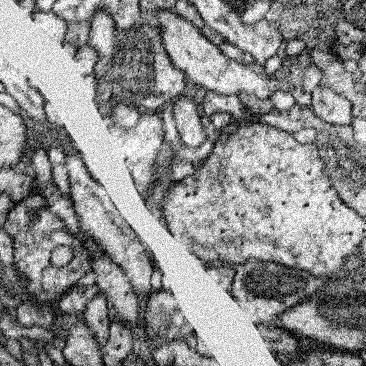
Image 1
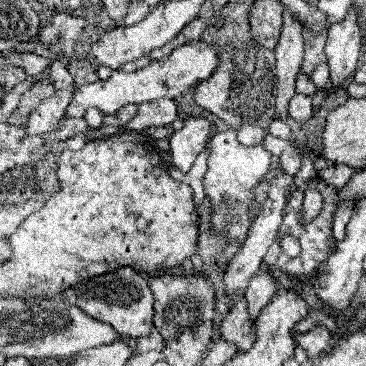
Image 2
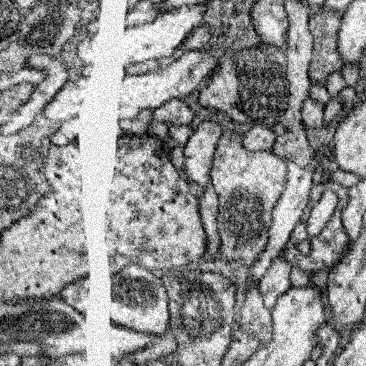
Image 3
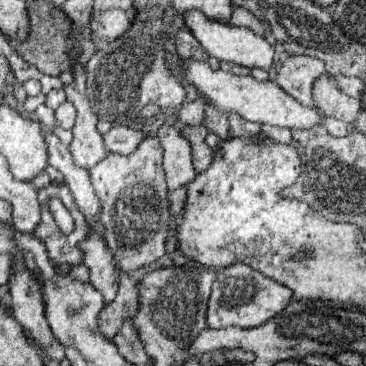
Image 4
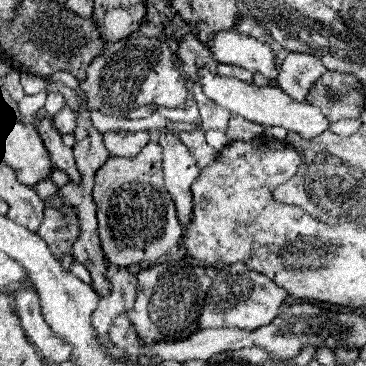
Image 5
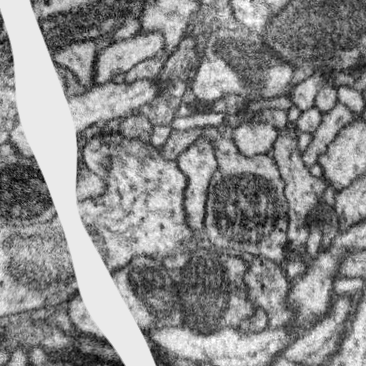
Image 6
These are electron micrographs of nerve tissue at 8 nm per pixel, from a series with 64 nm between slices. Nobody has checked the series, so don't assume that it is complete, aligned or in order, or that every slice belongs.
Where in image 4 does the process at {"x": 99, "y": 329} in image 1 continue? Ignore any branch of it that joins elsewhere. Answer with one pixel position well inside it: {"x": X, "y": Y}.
{"x": 103, "y": 274}

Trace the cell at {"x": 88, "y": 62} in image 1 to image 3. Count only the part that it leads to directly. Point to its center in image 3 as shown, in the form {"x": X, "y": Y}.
{"x": 318, "y": 92}

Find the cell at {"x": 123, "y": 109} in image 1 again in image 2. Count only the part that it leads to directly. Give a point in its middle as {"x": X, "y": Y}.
{"x": 251, "y": 134}

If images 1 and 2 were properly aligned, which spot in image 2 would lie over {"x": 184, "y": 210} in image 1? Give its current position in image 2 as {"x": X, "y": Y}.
{"x": 190, "y": 218}

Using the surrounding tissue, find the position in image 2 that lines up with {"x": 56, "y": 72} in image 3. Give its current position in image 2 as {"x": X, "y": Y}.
{"x": 73, "y": 74}

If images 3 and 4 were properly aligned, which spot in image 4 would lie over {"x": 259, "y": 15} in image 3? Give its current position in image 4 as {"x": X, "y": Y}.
{"x": 117, "y": 14}

